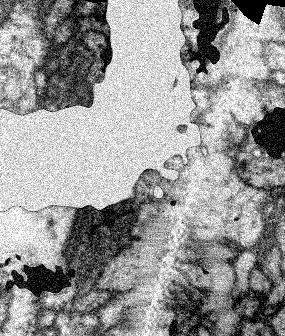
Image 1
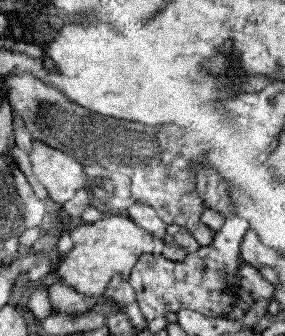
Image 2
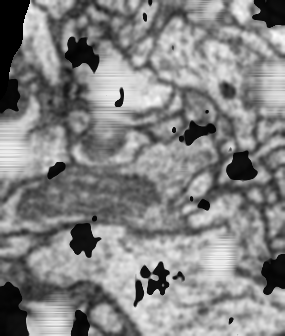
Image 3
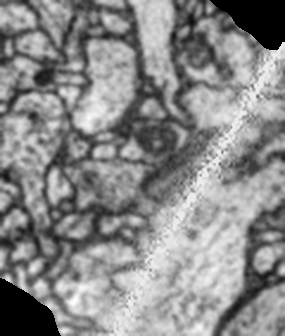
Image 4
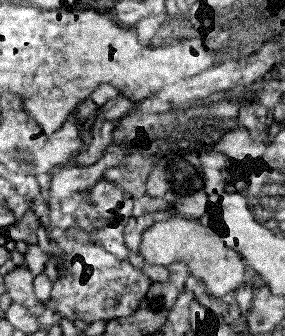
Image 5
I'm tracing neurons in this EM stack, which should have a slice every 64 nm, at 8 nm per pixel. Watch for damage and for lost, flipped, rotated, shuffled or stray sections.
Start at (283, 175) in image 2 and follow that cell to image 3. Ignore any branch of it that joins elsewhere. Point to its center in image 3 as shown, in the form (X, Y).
(276, 216)

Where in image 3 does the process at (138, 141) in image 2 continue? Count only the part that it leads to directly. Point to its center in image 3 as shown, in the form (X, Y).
(142, 197)

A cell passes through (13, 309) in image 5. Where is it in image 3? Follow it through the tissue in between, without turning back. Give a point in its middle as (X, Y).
(282, 38)

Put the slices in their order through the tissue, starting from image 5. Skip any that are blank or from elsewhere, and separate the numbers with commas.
5, 4, 3, 2, 1

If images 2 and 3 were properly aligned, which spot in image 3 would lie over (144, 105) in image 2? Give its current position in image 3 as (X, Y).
(119, 237)

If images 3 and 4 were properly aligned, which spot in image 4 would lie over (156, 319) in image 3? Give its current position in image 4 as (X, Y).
(227, 280)

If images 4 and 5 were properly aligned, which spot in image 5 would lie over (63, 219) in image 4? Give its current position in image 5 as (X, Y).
(60, 199)

